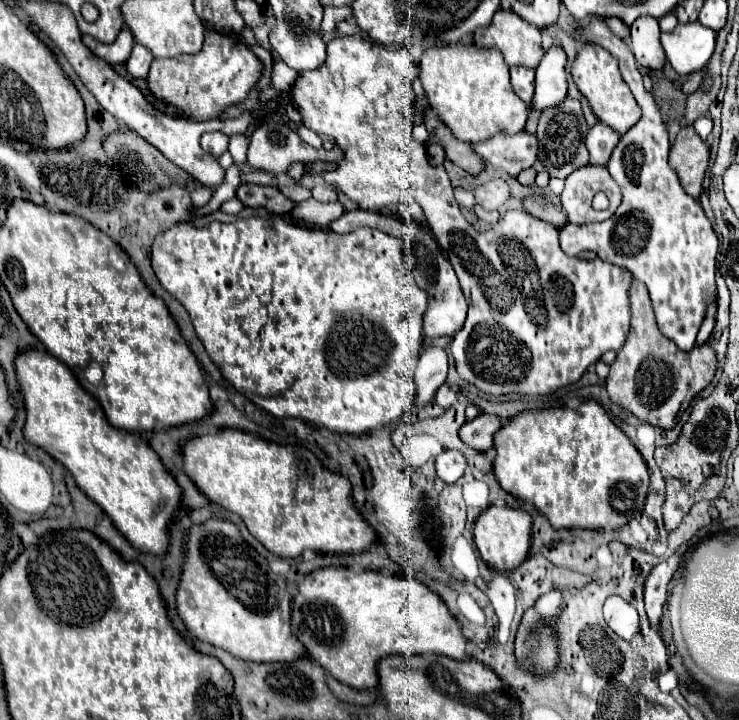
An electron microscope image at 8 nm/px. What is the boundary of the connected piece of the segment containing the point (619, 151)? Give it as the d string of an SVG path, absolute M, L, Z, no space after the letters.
M592 20L588 26L576 26L574 28L574 40L580 44L598 44L606 48L618 62L620 62L620 72L626 84L630 86L636 102L640 104L642 116L640 120L620 138L618 146L612 152L612 158L608 162L610 176L622 190L622 204L604 222L596 224L566 224L560 232L560 244L568 256L582 256L586 252L592 252L596 258L616 264L620 268L630 270L638 280L642 280L650 292L650 300L656 312L658 328L660 332L670 338L680 350L692 350L696 346L696 334L706 318L708 308L716 302L716 254L718 254L718 238L712 230L710 220L706 218L702 206L698 200L688 196L678 182L676 172L668 164L668 154L670 154L670 142L668 142L668 132L666 126L660 118L660 110L656 102L652 100L652 94L644 88L642 84L642 74L638 72L636 58L632 56L630 48L626 46L624 40L614 36L608 26L602 20Z

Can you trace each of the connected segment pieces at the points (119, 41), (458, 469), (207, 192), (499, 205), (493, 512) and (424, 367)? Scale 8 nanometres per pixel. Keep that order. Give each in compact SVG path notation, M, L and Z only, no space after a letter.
M122 28L122 32L118 34L118 38L112 44L96 44L96 40L92 40L92 36L82 36L82 42L94 56L106 60L112 66L126 62L130 56L130 50L134 46L134 40L132 40L132 34L128 32L128 28Z
M444 450L436 458L436 474L446 484L456 484L462 478L464 470L466 470L466 460L464 460L464 456L460 456L460 452Z
M198 188L198 190L192 190L190 192L190 196L194 196L194 200L192 200L192 206L194 208L200 208L200 206L204 206L208 200L210 200L210 196L212 196L212 188Z
M490 180L484 186L478 186L474 190L474 196L482 208L504 212L504 208L506 208L504 202L508 202L508 198L510 198L508 190L510 190L510 186L506 180Z
M490 506L484 510L474 528L474 542L484 564L494 572L514 572L530 556L530 532L532 518L524 510L514 510L508 506Z
M426 344L416 370L416 386L418 386L416 408L418 410L432 404L436 390L446 382L446 374L448 374L446 350Z

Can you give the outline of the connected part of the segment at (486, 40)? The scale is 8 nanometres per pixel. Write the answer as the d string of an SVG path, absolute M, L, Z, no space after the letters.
M504 10L496 12L490 26L474 32L474 44L480 48L498 48L510 68L524 66L534 70L544 56L538 26Z

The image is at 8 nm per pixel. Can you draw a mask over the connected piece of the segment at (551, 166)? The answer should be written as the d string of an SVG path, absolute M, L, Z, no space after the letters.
M566 98L564 104L558 104L556 108L548 108L548 112L544 112L540 116L540 124L538 124L538 132L536 132L538 160L542 162L544 170L552 178L564 180L568 174L572 174L574 170L588 164L588 150L584 146L586 134L588 134L588 124L586 124L586 118L582 114L582 106L578 100Z

